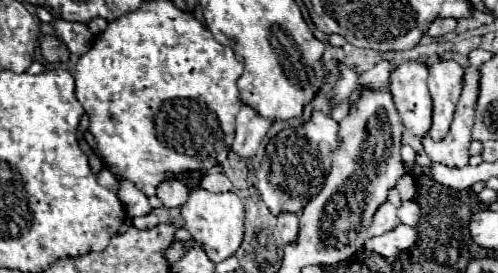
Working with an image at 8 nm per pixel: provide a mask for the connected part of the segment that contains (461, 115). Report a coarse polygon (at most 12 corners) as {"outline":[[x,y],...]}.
{"outline":[[467,65],[449,135],[423,141],[433,163],[469,163],[481,73]]}

